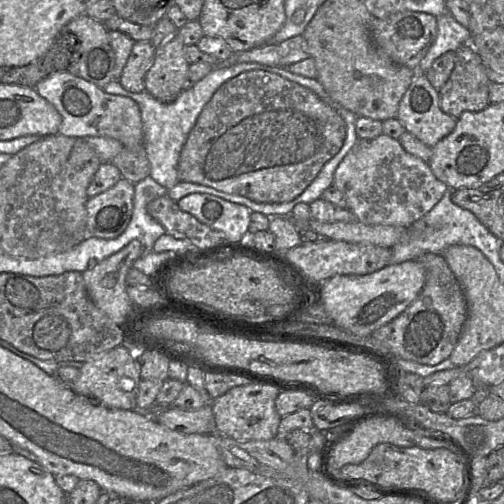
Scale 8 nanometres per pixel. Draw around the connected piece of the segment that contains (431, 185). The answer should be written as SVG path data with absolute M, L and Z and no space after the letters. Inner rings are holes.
M384 133L373 139L358 139L358 142L350 149L338 165L334 174L333 185L343 193L346 207L355 214L358 221L366 225L393 225L401 227L411 227L415 222L420 220L439 202L448 189L448 186L434 175L428 163L406 152L398 139L394 139Z

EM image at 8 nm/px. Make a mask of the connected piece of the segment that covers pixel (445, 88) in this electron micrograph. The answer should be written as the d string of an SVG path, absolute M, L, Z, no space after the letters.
M471 44L462 45L455 52L455 65L448 80L439 89L440 108L455 119L458 119L465 111L478 112L483 110L490 104L490 82L477 51Z

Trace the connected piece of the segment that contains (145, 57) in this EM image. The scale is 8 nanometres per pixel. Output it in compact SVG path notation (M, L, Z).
M136 41L125 64L119 83L133 93L145 91L145 76L152 66L156 48L150 41Z

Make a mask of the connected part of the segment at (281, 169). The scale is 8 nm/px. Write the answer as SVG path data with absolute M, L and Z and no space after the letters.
M249 70L225 82L199 114L180 155L179 179L255 202L286 203L313 182L345 139L345 121L313 91L276 73Z

